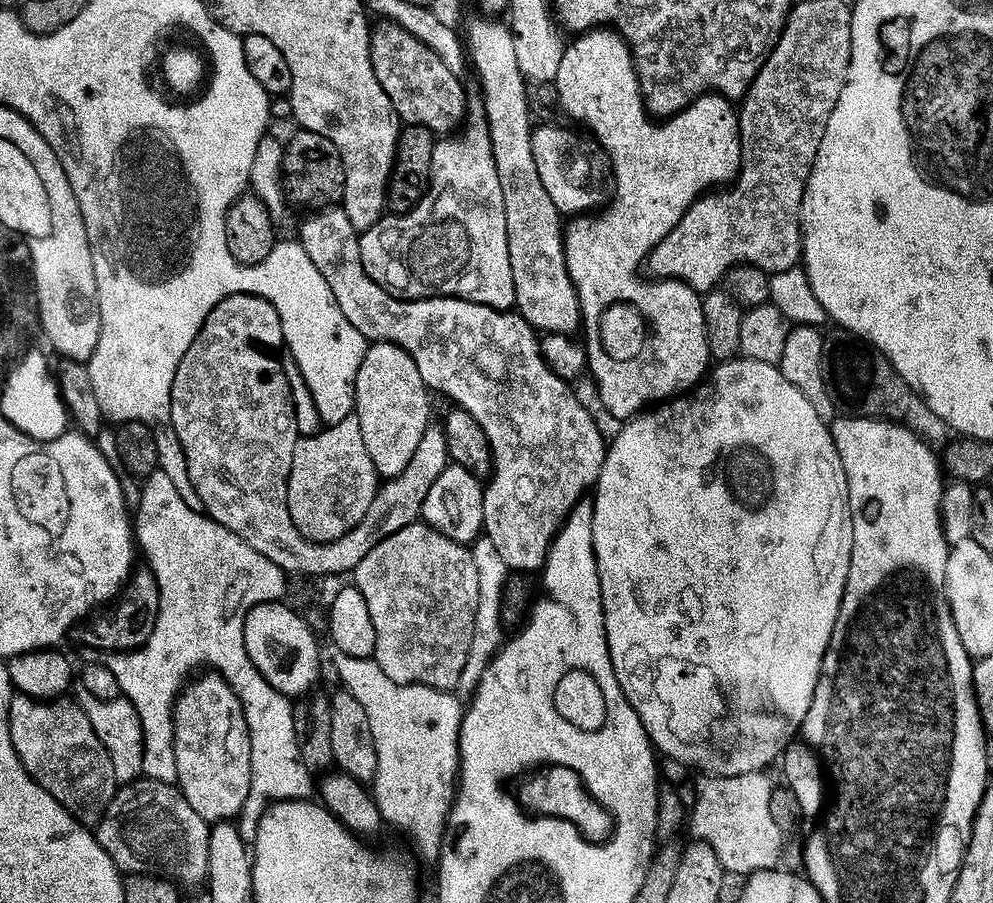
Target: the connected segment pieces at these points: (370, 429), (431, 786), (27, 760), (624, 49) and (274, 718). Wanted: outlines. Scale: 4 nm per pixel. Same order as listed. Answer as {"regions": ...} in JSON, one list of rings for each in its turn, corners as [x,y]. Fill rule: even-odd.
{"regions":[[[[372,342],[364,349],[364,357],[362,358],[362,366],[358,366],[358,378],[356,379],[356,402],[354,405],[354,413],[358,418],[358,425],[362,430],[362,441],[366,444],[366,451],[370,454],[370,460],[376,467],[376,475],[380,478],[397,476],[406,468],[406,462],[410,462],[410,458],[414,458],[414,450],[418,450],[418,442],[422,442],[422,434],[430,427],[428,415],[431,414],[432,408],[428,405],[428,396],[430,397],[430,389],[422,382],[422,374],[418,374],[418,366],[414,366],[414,358],[410,358],[410,354],[406,354],[404,348],[400,348],[396,344],[387,342]]],[[[339,651],[332,652],[332,664],[336,667],[336,672],[340,675],[343,691],[349,692],[354,699],[356,699],[362,706],[362,710],[366,712],[367,721],[370,722],[370,734],[374,742],[374,750],[376,751],[376,779],[371,781],[370,791],[375,799],[383,800],[382,798],[391,798],[394,801],[394,806],[390,814],[390,820],[387,819],[388,824],[392,828],[397,828],[400,832],[405,832],[414,843],[420,847],[420,852],[424,856],[432,856],[432,858],[439,857],[440,846],[444,839],[444,829],[448,820],[448,809],[450,801],[454,796],[453,781],[458,776],[458,753],[460,751],[460,729],[462,727],[462,704],[451,691],[443,688],[431,688],[425,684],[399,684],[390,678],[386,678],[386,674],[382,674],[382,670],[377,666],[375,659],[366,657],[350,657],[346,653]]],[[[21,694],[13,695],[8,703],[8,722],[12,725],[12,745],[22,762],[24,769],[30,774],[30,778],[38,781],[47,792],[59,791],[62,782],[70,778],[82,778],[89,776],[93,782],[114,781],[114,766],[110,754],[102,746],[98,734],[94,734],[94,726],[90,726],[90,720],[80,709],[79,703],[56,698],[49,702],[47,699],[33,699],[31,696]]],[[[596,26],[591,31],[577,35],[572,45],[565,47],[558,65],[558,72],[555,78],[555,86],[560,95],[560,107],[568,114],[573,121],[581,120],[598,139],[604,143],[606,151],[612,155],[612,176],[614,181],[614,191],[612,199],[608,201],[606,207],[599,213],[600,221],[597,224],[583,224],[583,219],[572,218],[567,221],[563,229],[564,234],[564,257],[566,258],[566,270],[570,274],[572,284],[576,287],[578,302],[580,303],[580,319],[582,321],[583,343],[586,345],[586,368],[596,379],[596,392],[600,395],[600,404],[612,416],[617,416],[620,422],[645,411],[653,402],[664,402],[677,394],[687,394],[697,387],[705,379],[710,368],[710,357],[708,354],[708,343],[704,333],[704,319],[702,318],[702,296],[701,293],[683,284],[681,280],[671,278],[647,278],[643,280],[636,271],[642,268],[648,255],[652,252],[655,244],[662,242],[674,226],[682,218],[682,214],[695,200],[704,193],[707,193],[713,186],[724,186],[736,179],[736,173],[740,170],[740,117],[733,101],[727,100],[724,96],[715,94],[705,94],[693,100],[687,108],[657,122],[648,115],[648,110],[644,106],[644,100],[640,96],[640,83],[636,77],[636,67],[632,65],[632,52],[628,48],[628,43],[619,32],[608,26]]],[[[260,680],[248,688],[248,692],[239,693],[244,707],[244,717],[250,734],[250,794],[244,803],[242,813],[242,835],[245,841],[256,838],[256,827],[269,806],[279,804],[281,800],[307,800],[313,795],[314,780],[298,754],[298,742],[294,734],[294,704],[289,697],[275,692],[270,682]]]]}

